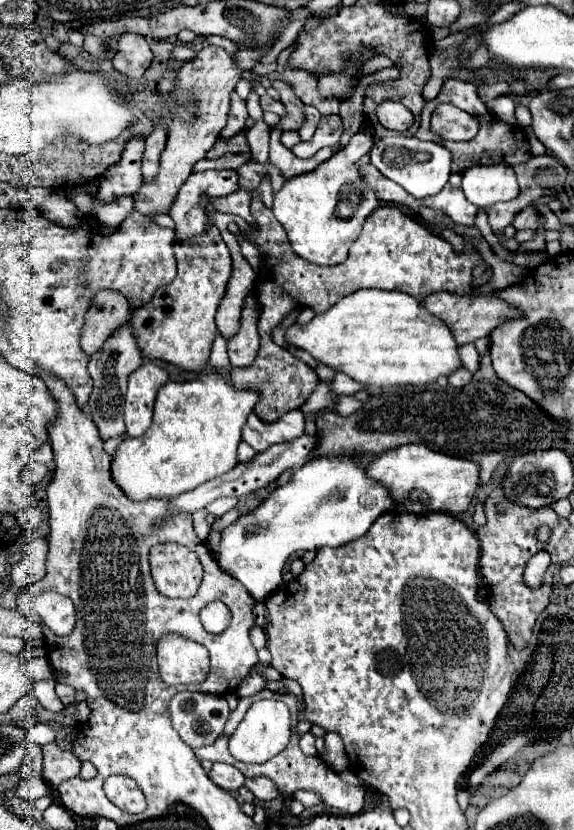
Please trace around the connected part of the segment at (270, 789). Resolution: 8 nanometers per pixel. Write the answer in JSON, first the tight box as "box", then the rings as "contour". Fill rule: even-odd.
{"box":[245,776,281,802],"contour":[[[257,776],[257,778],[249,778],[245,780],[245,786],[255,794],[257,800],[261,802],[269,802],[275,798],[281,798],[281,790],[265,776]]]}

